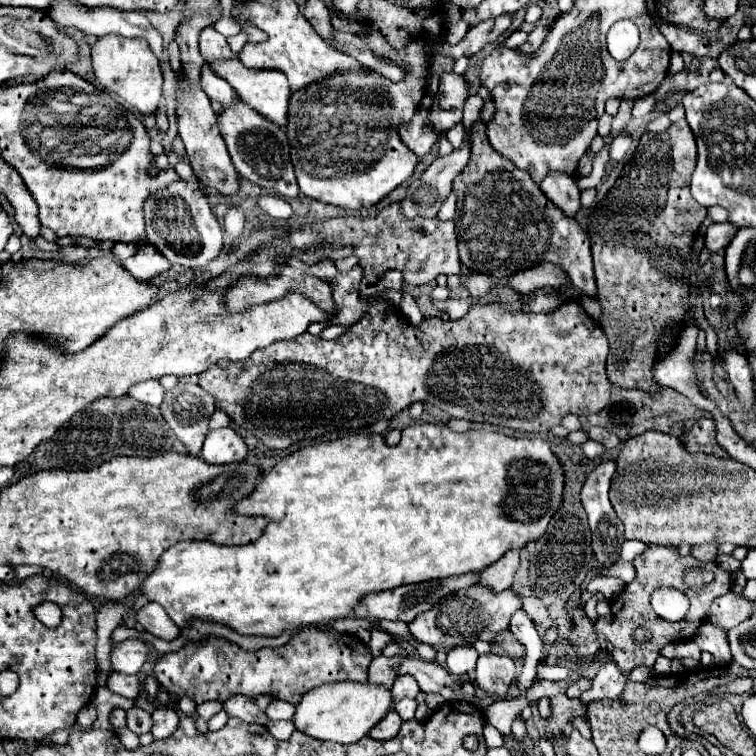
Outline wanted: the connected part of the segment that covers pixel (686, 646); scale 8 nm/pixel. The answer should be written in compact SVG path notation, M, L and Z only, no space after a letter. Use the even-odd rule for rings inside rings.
M693 641L671 643L671 645L667 645L667 647L661 651L661 655L669 657L669 659L675 659L675 657L679 657L679 659L689 657L689 659L695 659L695 661L701 659L701 651L699 651L699 647L697 647Z

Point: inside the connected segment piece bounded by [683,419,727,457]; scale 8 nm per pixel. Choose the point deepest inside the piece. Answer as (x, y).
(702, 437)

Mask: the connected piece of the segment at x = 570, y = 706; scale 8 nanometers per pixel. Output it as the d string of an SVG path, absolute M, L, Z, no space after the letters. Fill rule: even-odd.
M559 695L551 699L553 703L553 715L547 723L547 735L559 737L561 729L567 721L571 721L577 715L585 715L585 705L579 699L569 699L567 695Z

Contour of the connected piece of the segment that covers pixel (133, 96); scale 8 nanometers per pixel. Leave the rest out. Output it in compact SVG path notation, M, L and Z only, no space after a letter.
M121 35L99 37L97 43L93 45L91 61L93 61L97 83L117 93L121 99L131 103L143 115L157 111L163 95L161 93L163 73L161 73L159 59L153 55L153 51L149 51L149 45L143 39L121 39Z

